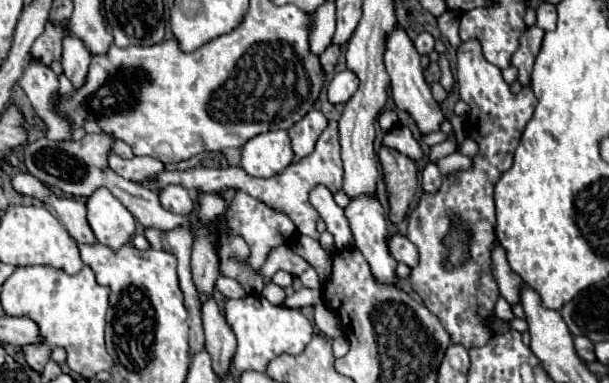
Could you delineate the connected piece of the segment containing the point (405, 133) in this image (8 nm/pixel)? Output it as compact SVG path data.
M397 125L391 131L387 131L385 139L383 139L383 145L391 147L391 149L397 149L399 153L407 155L413 161L421 161L421 157L423 157L423 149L421 149L419 141L413 137L411 129L405 127L405 125Z

